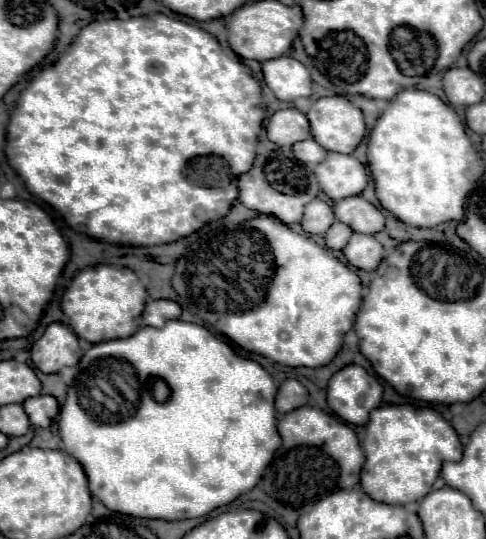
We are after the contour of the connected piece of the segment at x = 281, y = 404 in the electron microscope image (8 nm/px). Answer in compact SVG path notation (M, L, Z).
M286 379L280 389L278 389L278 395L276 395L276 409L278 413L288 413L296 407L302 407L302 405L308 405L308 391L306 387L296 381L296 379Z

